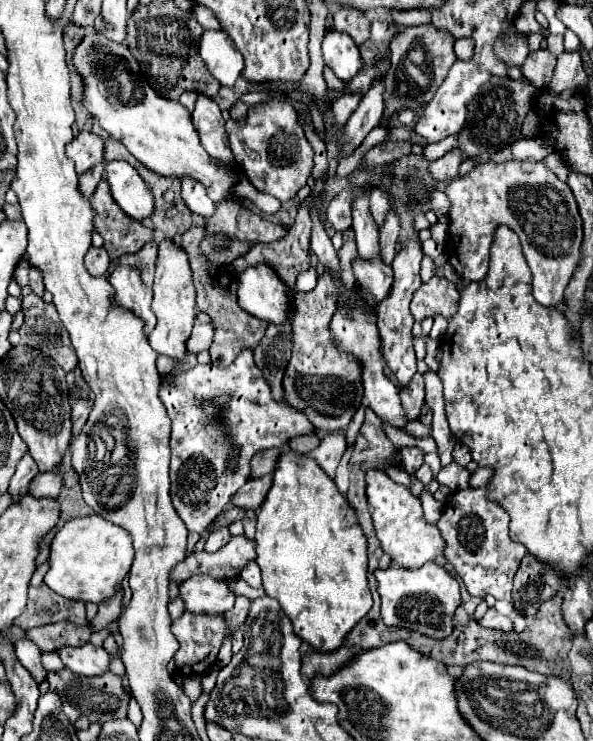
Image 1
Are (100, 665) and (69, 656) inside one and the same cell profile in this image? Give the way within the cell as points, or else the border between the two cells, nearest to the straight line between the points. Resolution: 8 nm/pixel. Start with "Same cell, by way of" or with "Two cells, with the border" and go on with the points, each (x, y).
Same cell, by way of (80, 668)

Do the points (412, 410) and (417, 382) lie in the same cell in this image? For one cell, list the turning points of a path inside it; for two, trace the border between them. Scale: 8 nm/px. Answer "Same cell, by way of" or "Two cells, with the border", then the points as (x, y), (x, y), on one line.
Same cell, by way of (417, 396)

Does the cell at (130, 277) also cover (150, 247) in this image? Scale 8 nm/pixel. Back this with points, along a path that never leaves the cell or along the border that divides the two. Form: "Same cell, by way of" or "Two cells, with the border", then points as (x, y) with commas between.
Two cells, with the border (118, 263), (126, 263), (129, 266), (137, 267), (141, 271), (141, 278), (143, 279), (143, 282), (148, 287), (152, 287)

